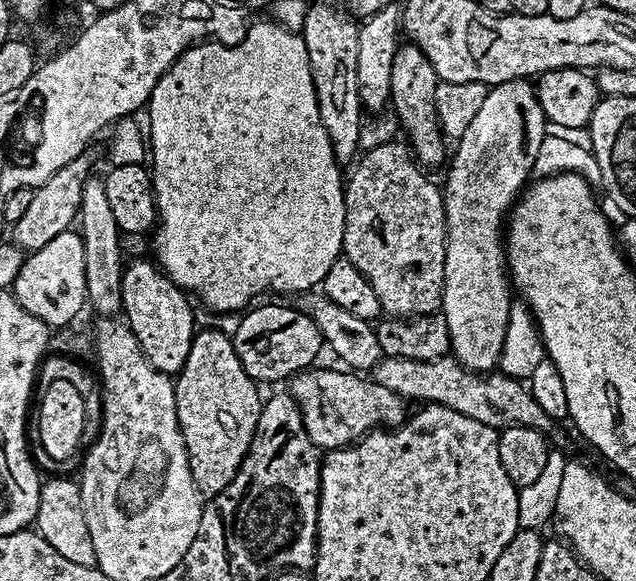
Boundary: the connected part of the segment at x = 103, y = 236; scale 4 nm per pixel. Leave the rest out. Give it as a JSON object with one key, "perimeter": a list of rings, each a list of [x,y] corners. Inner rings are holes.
{"perimeter":[[[89,178],[84,184],[78,217],[78,231],[84,243],[87,307],[93,308],[96,312],[104,312],[100,314],[119,313],[126,260],[120,257],[122,233],[118,222],[114,222],[114,213],[110,211],[110,202],[106,198],[106,186],[103,179]]]}

